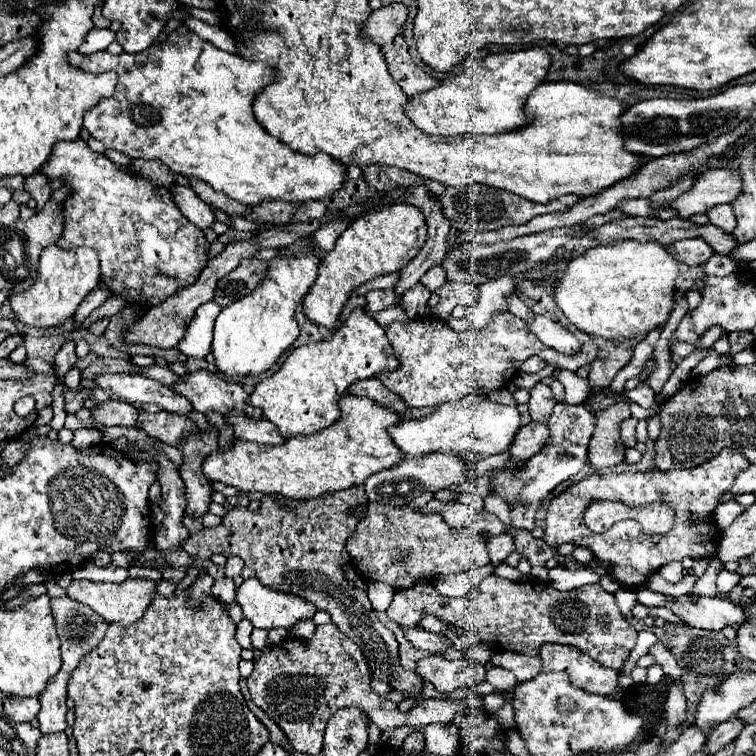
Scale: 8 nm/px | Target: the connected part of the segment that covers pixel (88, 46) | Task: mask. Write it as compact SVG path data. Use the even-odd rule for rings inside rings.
M92 29L86 37L84 43L80 45L80 53L96 53L96 51L104 51L112 41L114 41L116 33L112 29Z

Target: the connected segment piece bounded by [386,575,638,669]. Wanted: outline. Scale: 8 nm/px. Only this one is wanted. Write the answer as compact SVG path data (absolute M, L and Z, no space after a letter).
M490 575L480 585L476 585L468 595L464 595L460 599L444 597L432 585L422 583L422 585L410 587L410 589L396 591L394 601L388 607L386 615L400 625L412 627L412 625L420 623L420 617L424 611L436 615L442 621L448 621L448 623L462 627L464 631L472 633L478 641L490 645L494 651L516 651L516 653L524 653L524 655L538 655L538 651L544 643L562 643L562 645L578 647L582 653L590 655L600 665L606 665L612 669L622 669L624 659L634 649L636 637L638 637L638 631L620 613L614 595L604 591L598 583L584 585L584 587L572 589L572 591L558 591L550 583L544 583L544 581L534 583L532 579L526 579L526 581L514 583L514 581Z

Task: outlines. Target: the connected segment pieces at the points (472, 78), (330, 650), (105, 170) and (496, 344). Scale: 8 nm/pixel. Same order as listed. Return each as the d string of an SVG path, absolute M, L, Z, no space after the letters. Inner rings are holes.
M542 47L524 51L490 53L484 59L472 61L460 75L440 81L436 89L418 93L406 103L406 113L412 123L428 135L464 135L464 133L504 133L526 125L524 97L544 81L550 67L550 55Z
M318 625L310 639L286 637L280 645L268 647L254 661L254 671L248 677L248 689L254 703L274 719L288 735L294 751L316 755L322 751L322 737L328 719L342 707L356 705L364 709L370 721L380 729L396 729L400 725L426 727L430 723L450 723L460 713L474 709L486 711L480 697L468 699L428 699L416 705L410 713L400 713L398 705L370 687L372 671L368 659L356 643L336 629L336 625Z
M84 139L64 141L52 149L52 161L44 165L42 173L48 179L60 179L62 185L70 189L68 199L63 203L64 227L58 247L72 249L78 245L92 247L100 257L102 281L110 287L112 295L126 297L128 303L138 303L144 307L158 305L166 297L174 295L178 289L196 283L196 277L208 263L208 247L204 231L196 229L174 205L172 193L152 185L148 179L124 171L120 165L108 157L88 149Z
M502 311L496 313L490 321L488 327L480 329L480 331L468 331L464 335L456 333L446 321L436 319L436 317L422 317L422 319L412 319L406 323L398 323L394 321L392 325L386 327L386 337L392 341L392 349L394 355L398 359L398 369L394 371L384 371L378 373L376 379L392 393L396 393L408 407L436 407L440 403L448 403L448 401L456 401L462 399L466 395L488 395L496 389L502 389L506 383L510 383L510 379L518 373L518 367L522 365L522 361L526 361L528 357L536 355L542 357L550 367L558 367L558 369L570 369L576 371L578 367L592 363L592 359L598 355L598 347L596 343L588 341L582 345L582 349L574 355L564 355L560 351L554 351L550 347L546 347L526 325L524 319L514 317L510 311Z

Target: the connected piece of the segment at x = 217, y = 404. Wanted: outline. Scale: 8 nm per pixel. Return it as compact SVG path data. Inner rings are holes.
M208 369L186 373L172 385L172 389L190 399L192 407L200 413L220 411L222 415L226 415L228 411L236 409L250 417L262 417L258 409L246 403L248 393L242 389L240 383L230 383L220 373Z

